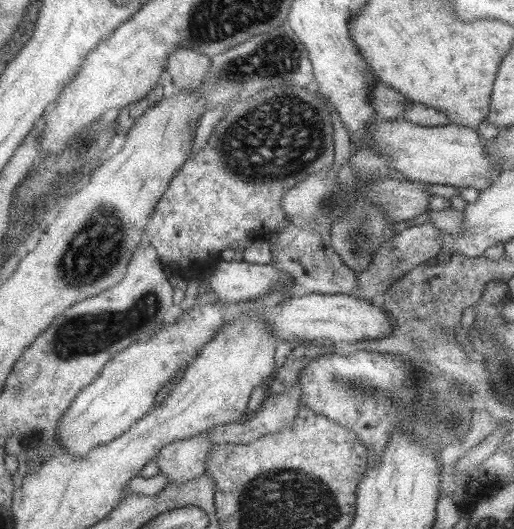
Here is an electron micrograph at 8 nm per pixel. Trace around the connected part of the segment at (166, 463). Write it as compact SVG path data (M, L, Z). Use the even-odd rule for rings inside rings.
M204 432L185 439L175 440L173 443L168 444L168 446L161 448L156 462L161 472L166 476L166 484L182 485L186 481L191 481L192 478L200 476L205 472L207 452L216 443L209 440L207 433Z

